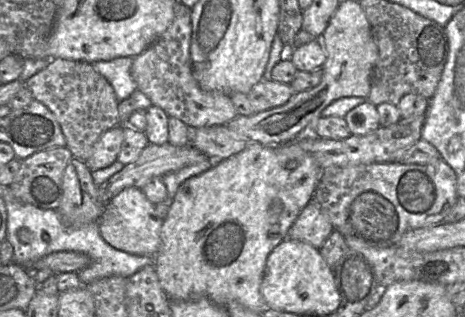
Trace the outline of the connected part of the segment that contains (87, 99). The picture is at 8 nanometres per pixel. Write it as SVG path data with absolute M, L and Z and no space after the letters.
M51 59L48 66L24 82L36 100L46 106L58 121L73 158L85 162L94 144L107 130L119 125L118 100L113 88L91 64Z

